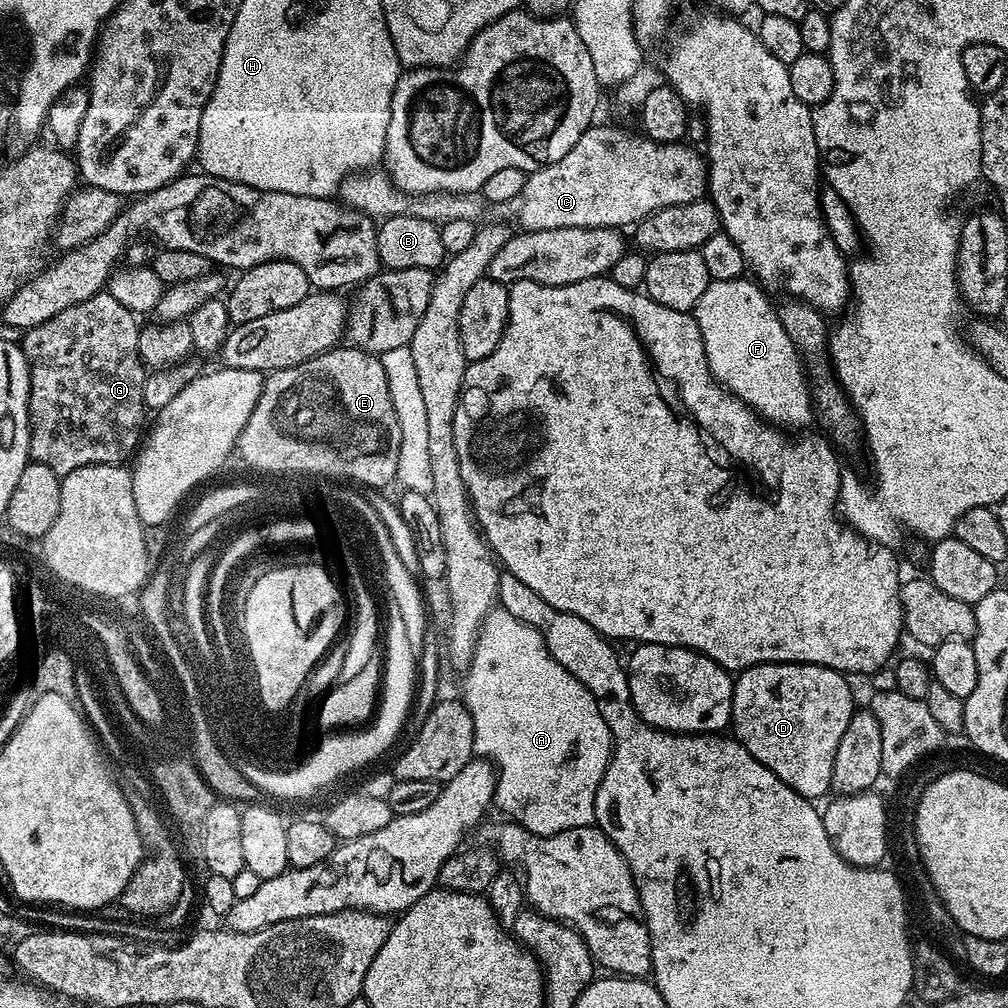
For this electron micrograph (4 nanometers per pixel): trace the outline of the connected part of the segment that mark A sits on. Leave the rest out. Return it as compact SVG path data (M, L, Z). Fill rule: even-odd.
M496 606L489 612L488 617L482 622L476 645L472 651L472 661L469 662L464 676L464 696L462 703L468 708L474 722L474 753L477 757L491 760L498 769L496 773L496 799L495 807L501 808L505 817L511 818L515 823L521 824L528 832L536 836L553 836L562 830L574 830L578 826L589 826L596 818L596 795L598 786L602 782L602 774L606 774L606 766L612 757L612 731L606 726L606 718L602 718L602 710L598 710L598 702L594 702L594 694L570 674L550 654L542 634L534 626L524 624L514 614L505 608Z

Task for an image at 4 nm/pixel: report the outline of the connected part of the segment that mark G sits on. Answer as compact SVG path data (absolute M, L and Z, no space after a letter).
M105 290L78 306L70 306L70 310L62 310L62 314L54 314L54 318L42 322L42 326L34 326L23 333L24 340L22 339L22 347L26 354L28 369L30 370L28 426L32 430L32 437L30 438L30 450L28 454L35 463L42 466L50 466L50 470L54 470L63 478L66 474L70 474L82 466L90 466L91 464L123 465L125 463L124 459L128 455L129 459L137 451L138 445L142 440L140 427L143 426L144 415L146 415L143 398L146 369L138 350L141 325L139 323L136 324L136 320L138 320L137 313L126 310L126 306L122 306L122 302L118 302L118 298L114 298Z

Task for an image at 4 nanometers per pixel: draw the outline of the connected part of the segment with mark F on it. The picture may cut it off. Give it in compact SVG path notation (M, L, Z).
M721 280L711 281L698 298L694 315L698 330L702 334L706 362L712 371L712 377L726 389L734 393L739 400L746 402L762 419L784 430L804 430L814 420L812 411L812 393L806 379L806 369L795 342L782 330L782 322L774 318L774 308L764 300L747 300L740 296L735 283L727 284Z

